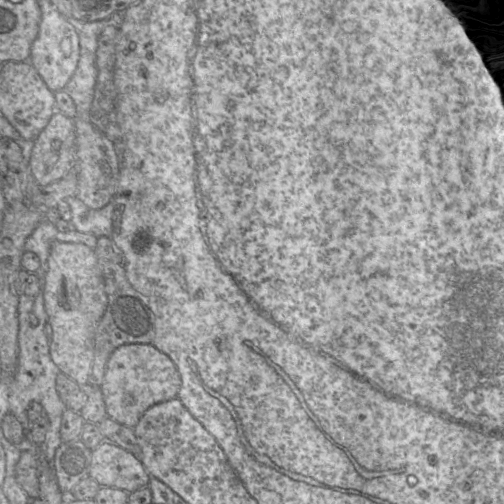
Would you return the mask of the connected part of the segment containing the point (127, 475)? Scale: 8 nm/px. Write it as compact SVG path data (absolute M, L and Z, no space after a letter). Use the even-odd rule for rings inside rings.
M107 440L103 441L92 451L89 476L93 478L100 487L118 488L127 493L148 487L151 478L138 457Z

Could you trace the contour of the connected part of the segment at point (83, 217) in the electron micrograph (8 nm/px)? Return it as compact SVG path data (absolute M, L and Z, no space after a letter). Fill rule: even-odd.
M77 195L65 198L72 209L72 223L75 230L101 236L113 233L113 216L115 211L114 198L100 209L88 207Z

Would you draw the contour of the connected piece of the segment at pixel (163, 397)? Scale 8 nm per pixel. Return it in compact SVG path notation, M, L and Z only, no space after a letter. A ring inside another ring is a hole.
M152 343L125 344L116 348L108 359L100 386L107 416L134 428L151 406L177 397L181 376L173 360Z

